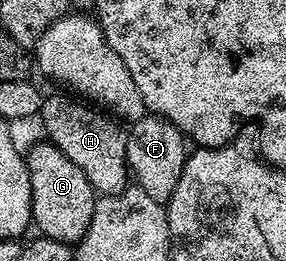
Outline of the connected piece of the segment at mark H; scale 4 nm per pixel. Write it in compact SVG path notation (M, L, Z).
M67 93L60 94L46 96L39 112L39 120L43 123L48 141L81 167L98 194L117 193L126 188L129 179L126 128L80 98Z

